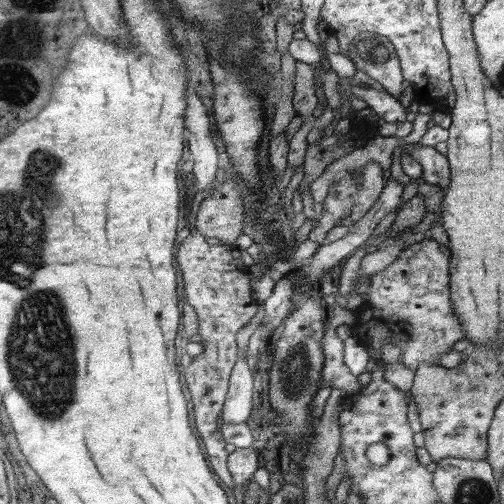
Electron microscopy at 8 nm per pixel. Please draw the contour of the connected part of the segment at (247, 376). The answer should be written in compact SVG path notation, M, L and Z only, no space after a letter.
M247 352L240 357L235 365L230 380L230 392L227 395L226 405L222 410L222 420L225 423L243 424L253 414L253 372L247 364Z

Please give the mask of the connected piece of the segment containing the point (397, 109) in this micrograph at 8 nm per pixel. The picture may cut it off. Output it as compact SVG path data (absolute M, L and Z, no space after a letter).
M366 84L353 85L350 91L364 100L380 119L393 124L406 122L408 109L405 109L399 99L391 96L387 91L381 92Z

